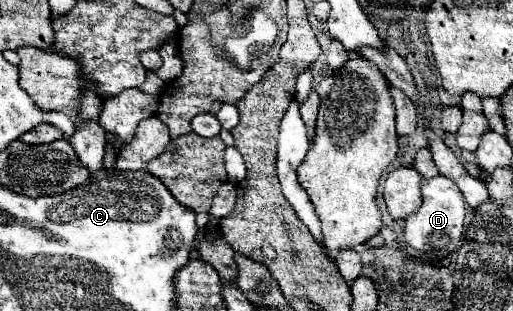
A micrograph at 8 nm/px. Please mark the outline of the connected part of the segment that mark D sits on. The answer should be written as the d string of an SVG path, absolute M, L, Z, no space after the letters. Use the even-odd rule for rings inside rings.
M445 176L423 178L421 182L423 204L421 208L405 218L405 240L415 250L433 258L445 258L459 248L463 242L463 220L465 220L465 198L461 190Z

